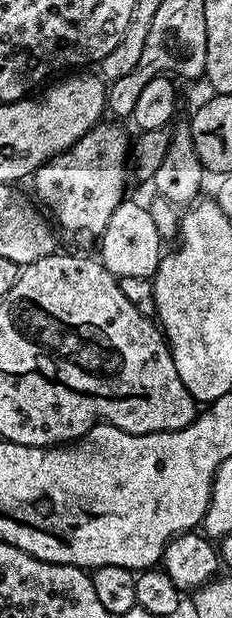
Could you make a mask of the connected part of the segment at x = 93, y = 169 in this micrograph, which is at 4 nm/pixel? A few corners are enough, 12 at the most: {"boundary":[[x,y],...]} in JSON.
{"boundary":[[98,123],[31,178],[69,233],[93,239],[126,200],[131,137]]}

